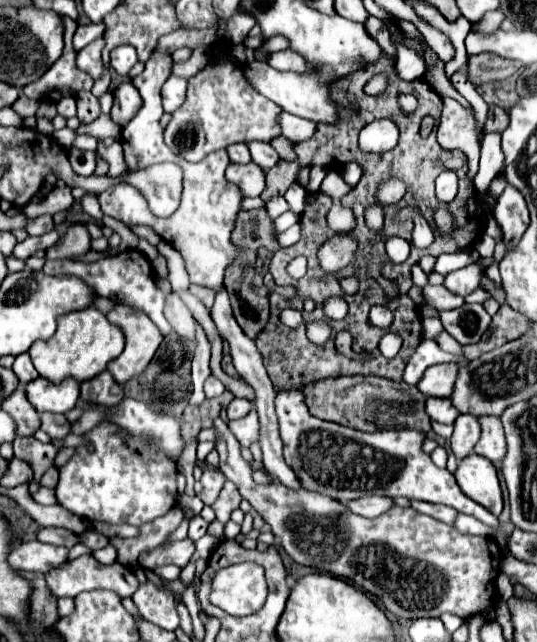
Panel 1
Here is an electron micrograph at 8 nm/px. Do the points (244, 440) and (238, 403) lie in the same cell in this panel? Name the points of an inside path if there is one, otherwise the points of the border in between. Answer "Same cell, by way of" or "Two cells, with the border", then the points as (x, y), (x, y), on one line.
Two cells, with the border (229, 421), (245, 417), (253, 408)

